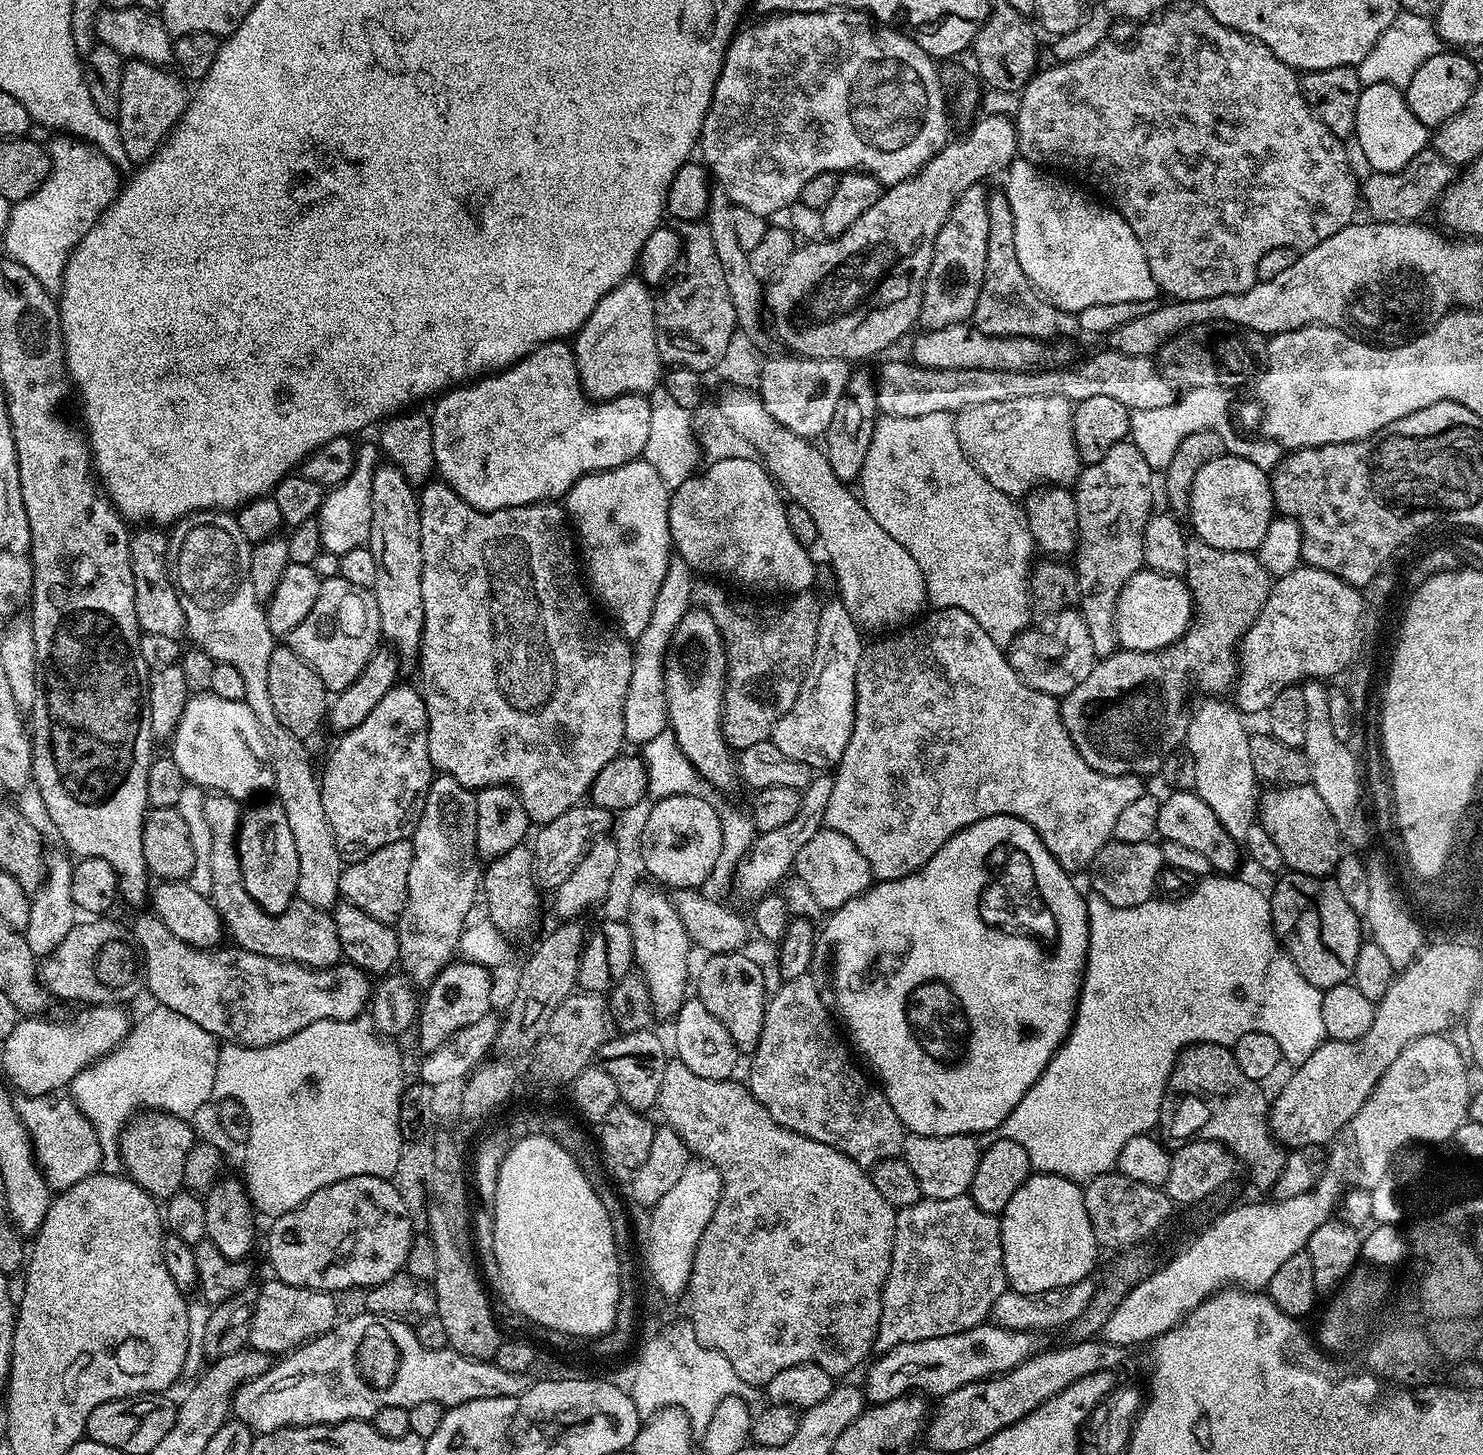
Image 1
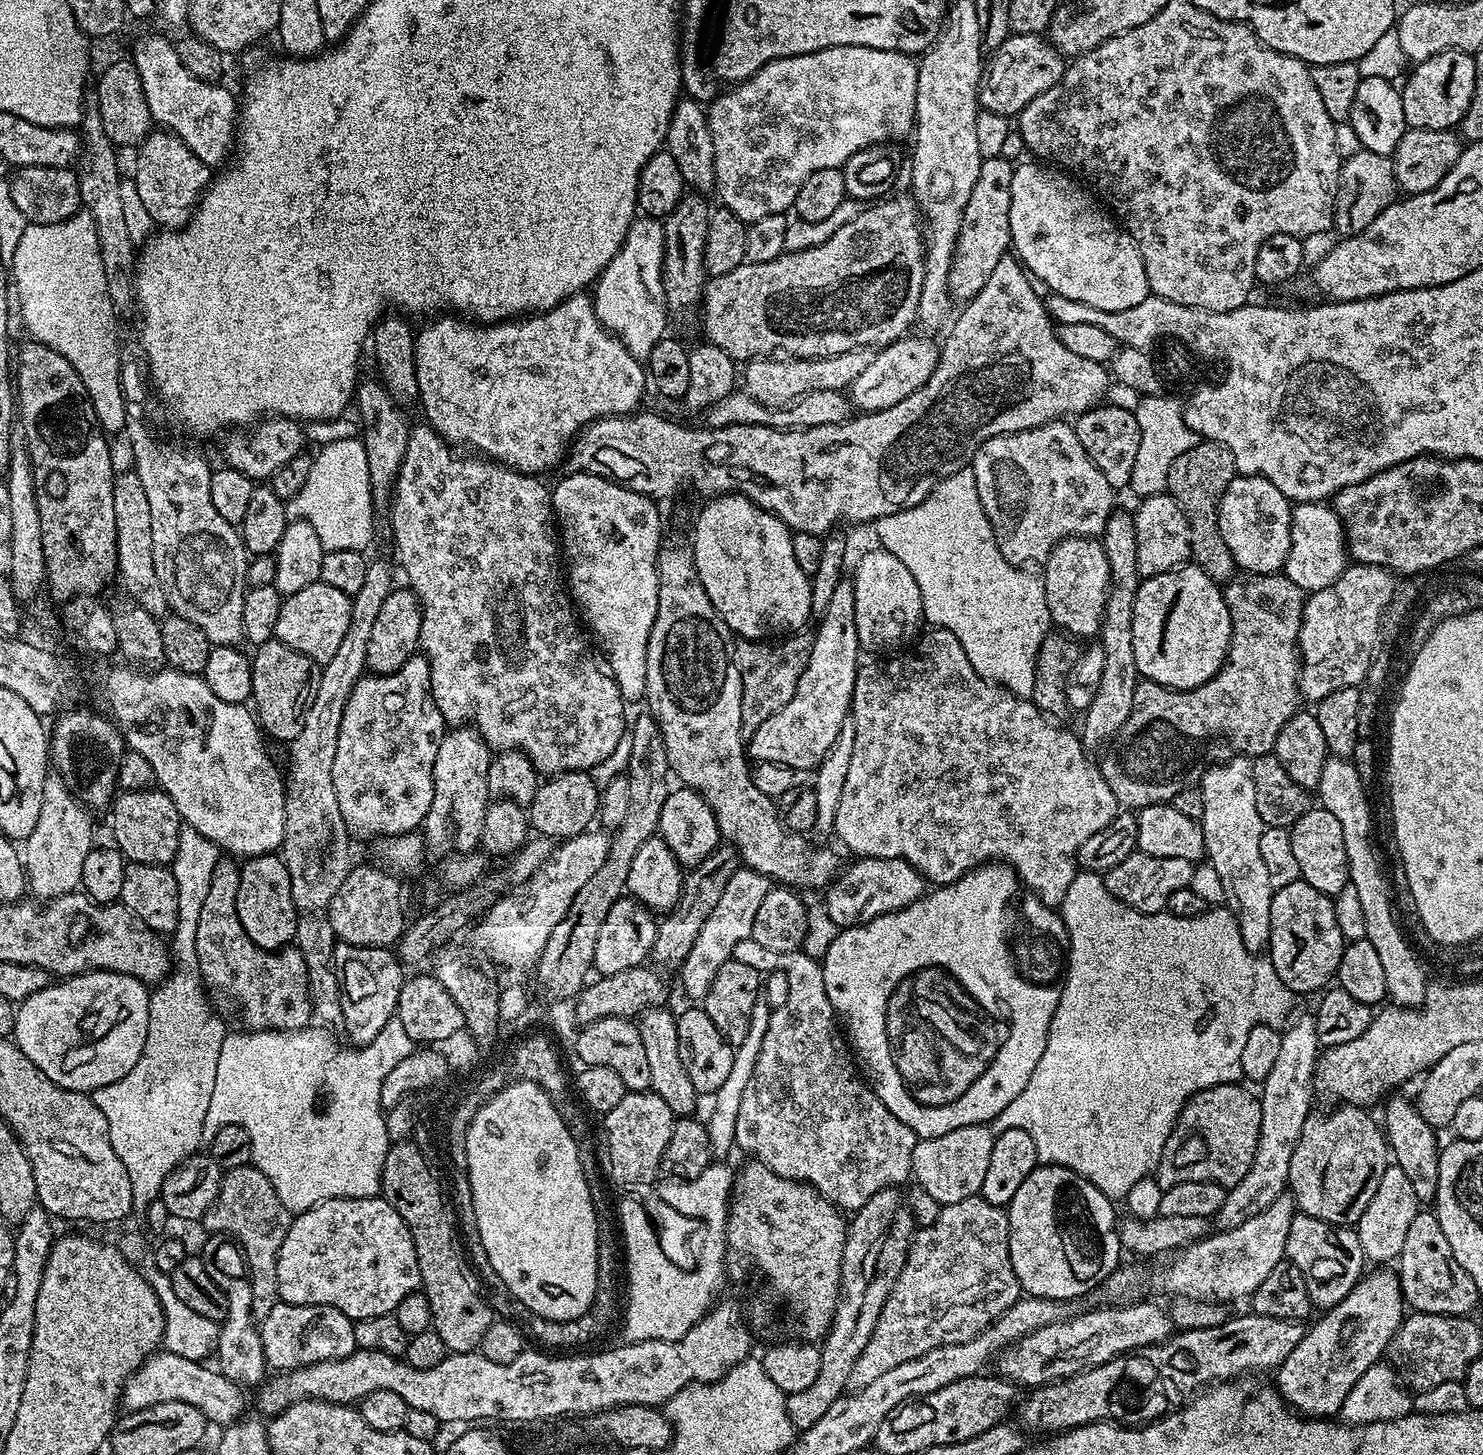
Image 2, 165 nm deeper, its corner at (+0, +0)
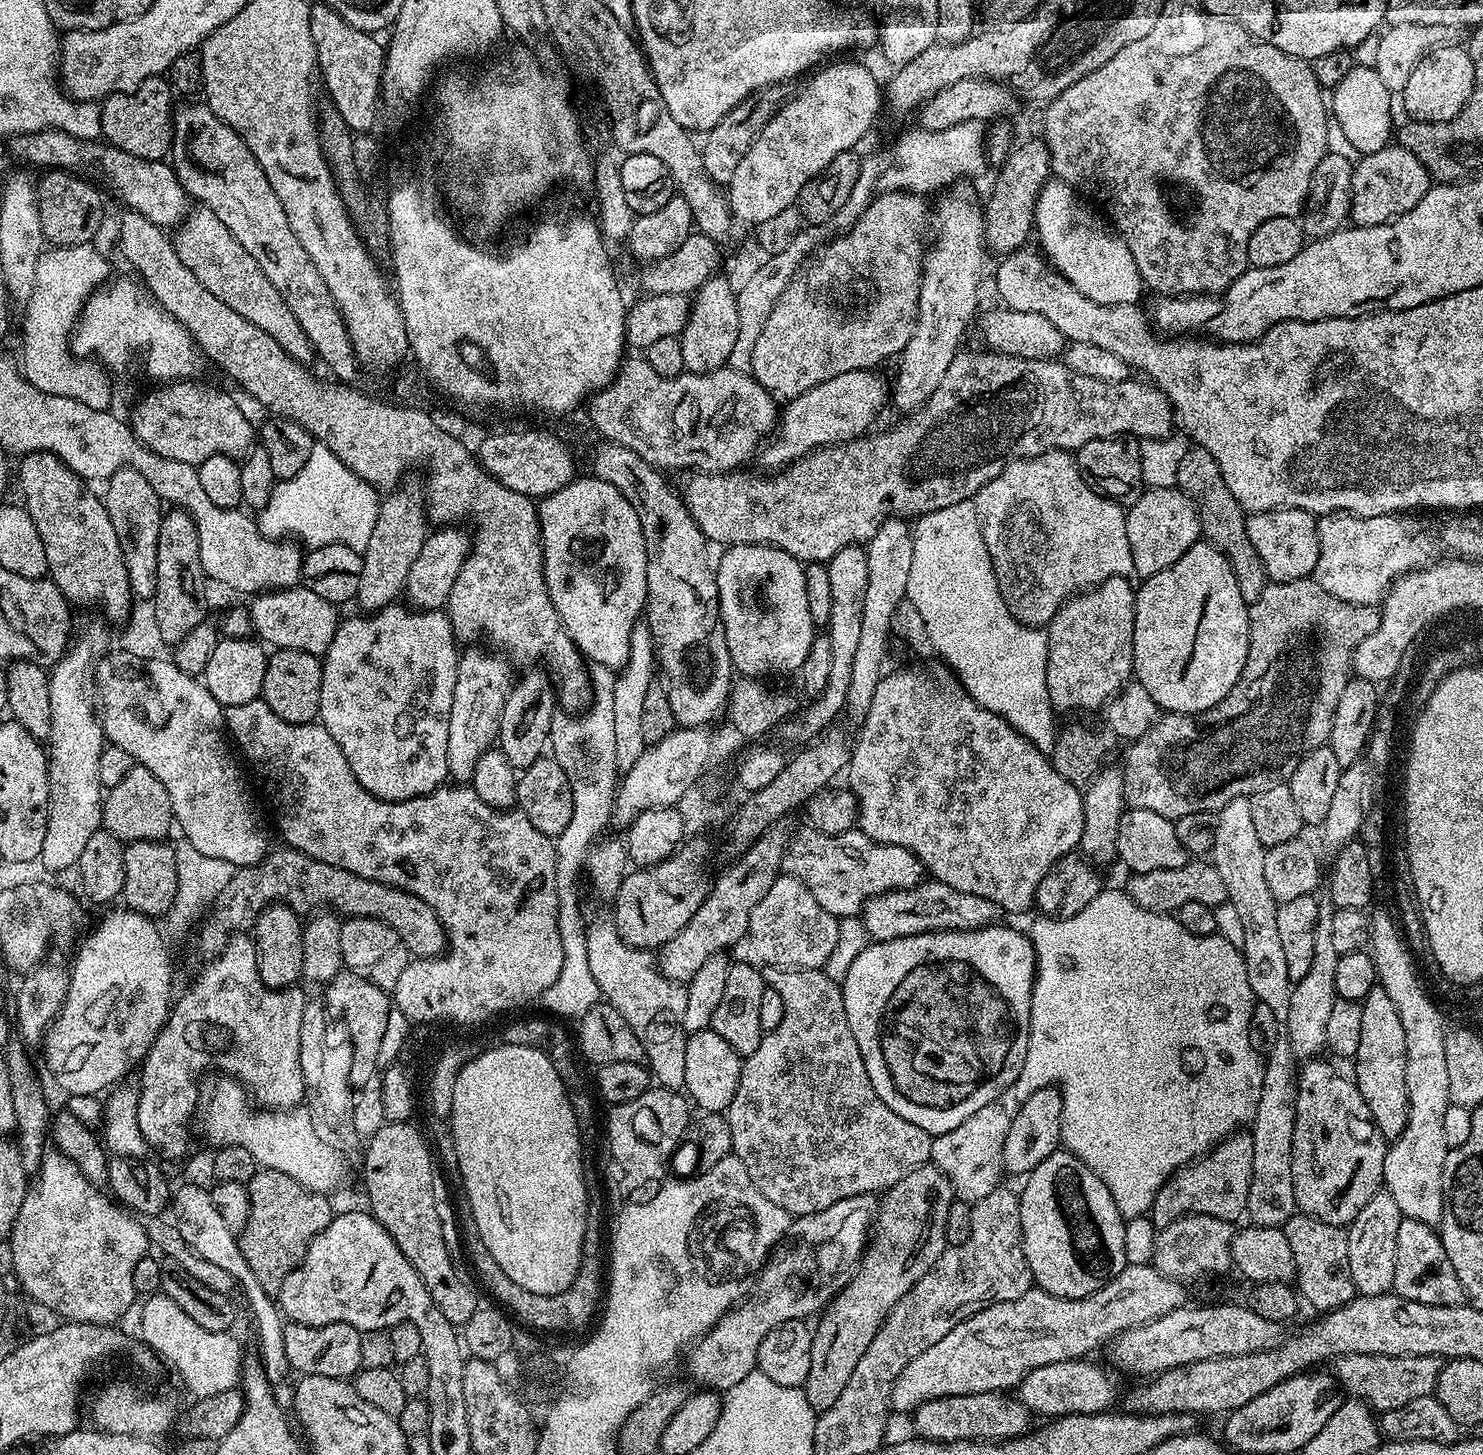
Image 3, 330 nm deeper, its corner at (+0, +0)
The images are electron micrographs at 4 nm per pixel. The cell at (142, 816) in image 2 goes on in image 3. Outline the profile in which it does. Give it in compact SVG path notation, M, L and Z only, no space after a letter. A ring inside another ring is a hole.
M134 766L118 786L107 789L102 800L102 827L114 838L128 844L143 840L164 840L167 832L174 825L170 794L166 794L166 786L150 774L150 770Z

